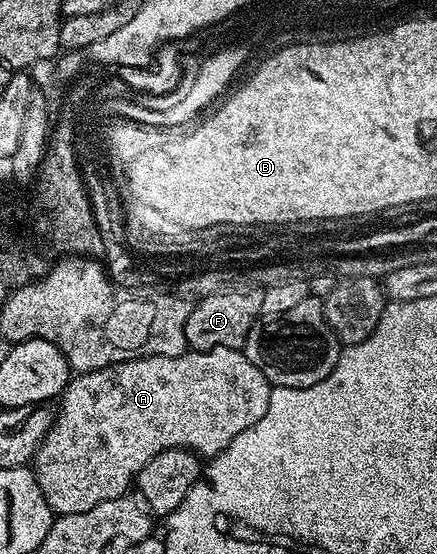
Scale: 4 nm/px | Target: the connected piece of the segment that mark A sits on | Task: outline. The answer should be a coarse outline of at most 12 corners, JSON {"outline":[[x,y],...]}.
{"outline":[[227,347],[78,373],[31,462],[54,514],[212,459],[267,411]]}

